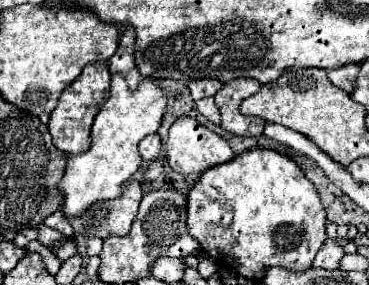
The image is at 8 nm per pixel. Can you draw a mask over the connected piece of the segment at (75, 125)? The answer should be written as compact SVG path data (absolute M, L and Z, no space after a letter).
M97 61L97 63L89 63L83 73L61 93L59 103L55 107L55 111L51 113L51 121L49 121L49 133L53 137L53 145L69 155L75 153L83 153L89 149L89 131L91 131L91 123L93 117L97 115L97 111L101 109L101 105L105 103L105 99L109 97L109 85L111 85L111 73L109 73L109 65L105 61Z

